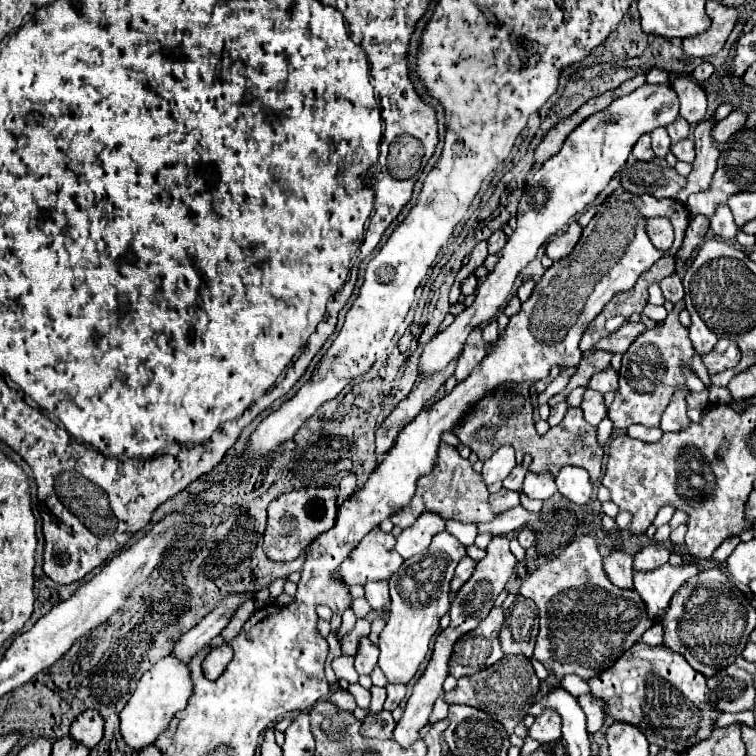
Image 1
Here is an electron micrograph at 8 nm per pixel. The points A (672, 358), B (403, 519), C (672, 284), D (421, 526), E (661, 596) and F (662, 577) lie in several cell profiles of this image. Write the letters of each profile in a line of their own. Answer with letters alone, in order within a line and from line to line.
A
B
C
D
E F

